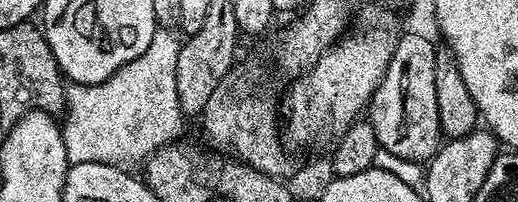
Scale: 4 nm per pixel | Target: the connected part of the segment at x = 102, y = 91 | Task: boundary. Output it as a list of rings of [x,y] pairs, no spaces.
[[[166,27],[155,28],[152,35],[152,43],[148,47],[148,51],[144,51],[144,55],[140,55],[136,59],[132,59],[132,63],[121,65],[115,73],[108,79],[104,79],[104,83],[96,83],[95,85],[75,85],[73,83],[66,85],[66,103],[64,106],[64,118],[66,123],[61,126],[64,139],[64,147],[67,148],[67,159],[70,165],[76,163],[108,163],[109,165],[121,165],[123,167],[134,167],[137,163],[145,162],[147,157],[151,157],[156,150],[164,148],[166,145],[173,145],[179,140],[178,137],[182,133],[182,120],[184,114],[180,107],[180,95],[176,93],[176,59],[180,55],[180,37],[177,32],[171,31]]]

